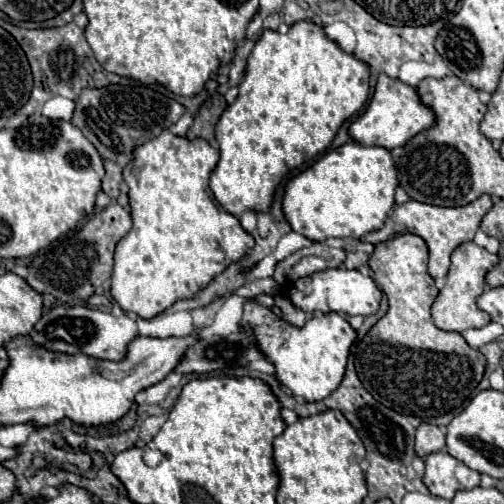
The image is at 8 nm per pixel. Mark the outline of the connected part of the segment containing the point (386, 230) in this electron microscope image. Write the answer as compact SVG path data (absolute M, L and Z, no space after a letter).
M482 195L476 201L472 201L470 205L464 207L436 207L436 205L428 205L428 203L418 203L418 201L406 201L404 205L398 205L392 209L390 217L386 219L384 227L372 233L366 233L360 241L366 243L380 243L380 241L388 241L394 235L400 233L414 233L418 237L422 237L428 243L430 249L430 259L428 259L428 273L436 279L436 277L444 277L448 273L450 267L450 255L452 251L466 241L472 241L474 233L480 227L482 217L488 213L488 209L492 207L492 199L490 195Z

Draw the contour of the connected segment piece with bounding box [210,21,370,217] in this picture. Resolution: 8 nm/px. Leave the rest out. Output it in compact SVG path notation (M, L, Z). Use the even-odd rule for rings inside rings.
M298 21L290 25L286 33L266 29L248 57L246 75L238 85L238 99L228 105L216 125L220 161L210 173L210 189L216 201L236 217L246 209L268 211L278 183L290 171L322 155L330 147L340 125L364 107L368 99L368 77L368 63L340 49L338 43L326 37L322 25Z

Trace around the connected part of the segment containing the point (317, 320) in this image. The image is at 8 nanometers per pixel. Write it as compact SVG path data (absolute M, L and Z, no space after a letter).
M246 299L242 329L252 329L258 349L268 363L274 365L274 377L292 391L292 395L304 401L322 401L342 381L346 371L348 349L356 339L356 331L338 313L324 313L322 317L310 317L304 327L294 327L282 317L274 315L272 309L262 307L256 299Z

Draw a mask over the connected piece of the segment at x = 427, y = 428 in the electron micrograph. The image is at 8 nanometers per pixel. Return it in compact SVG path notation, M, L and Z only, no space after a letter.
M420 423L420 427L416 429L416 455L424 457L436 451L442 451L446 447L444 441L444 433L430 423Z

